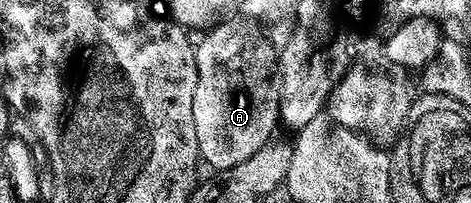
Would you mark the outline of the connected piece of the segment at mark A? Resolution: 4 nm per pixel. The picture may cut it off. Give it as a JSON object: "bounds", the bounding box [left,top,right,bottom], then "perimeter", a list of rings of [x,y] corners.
{"bounds":[193,16,279,171],"perimeter":[[[243,16],[240,22],[224,20],[215,23],[202,35],[195,46],[195,63],[197,64],[197,92],[193,92],[193,128],[197,132],[199,156],[208,162],[212,171],[228,170],[241,160],[249,160],[267,143],[271,128],[279,119],[279,92],[276,79],[271,78],[271,69],[275,66],[276,47],[272,46],[263,27],[250,17]]]}

